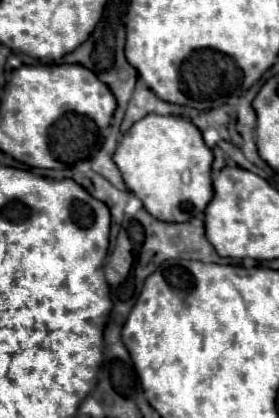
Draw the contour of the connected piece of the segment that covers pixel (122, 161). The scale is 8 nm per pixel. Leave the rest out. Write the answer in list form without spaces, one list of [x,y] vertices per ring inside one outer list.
[[[150,114],[126,132],[116,148],[118,166],[126,188],[142,200],[144,208],[164,222],[188,222],[202,214],[214,196],[212,190],[214,154],[204,144],[200,130],[180,116]]]

